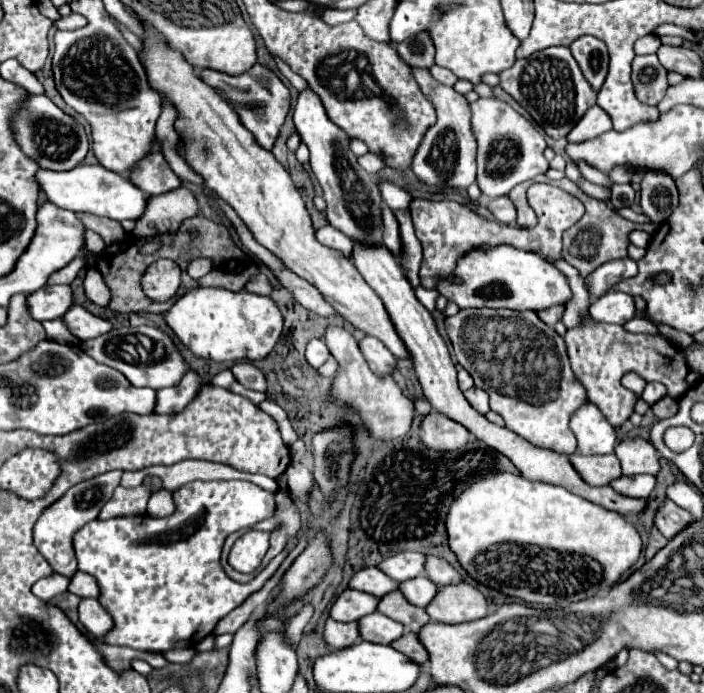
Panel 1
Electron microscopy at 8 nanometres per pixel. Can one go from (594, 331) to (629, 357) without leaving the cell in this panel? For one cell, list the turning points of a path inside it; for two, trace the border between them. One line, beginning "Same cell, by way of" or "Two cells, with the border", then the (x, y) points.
Same cell, by way of (595, 358), (627, 355)

